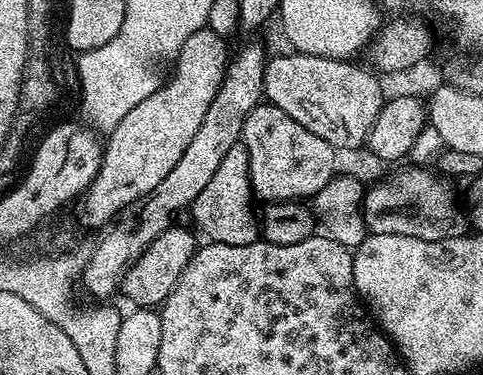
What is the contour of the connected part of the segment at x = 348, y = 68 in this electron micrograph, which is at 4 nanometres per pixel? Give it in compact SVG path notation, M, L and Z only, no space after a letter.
M288 55L277 56L274 60L272 57L266 63L264 99L283 110L283 114L291 114L291 118L295 118L299 126L307 126L311 134L319 134L319 138L335 150L357 148L360 144L362 147L369 139L369 131L375 126L383 103L378 77L368 67L360 68L357 62Z

